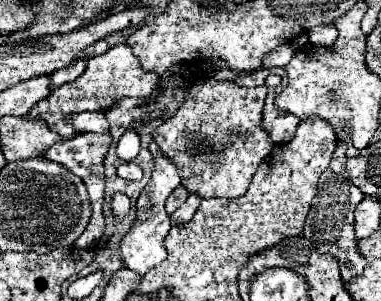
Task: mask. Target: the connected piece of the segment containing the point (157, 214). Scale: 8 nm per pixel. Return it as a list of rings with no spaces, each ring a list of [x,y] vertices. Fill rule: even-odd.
[[[150,142],[148,148],[150,148],[150,154],[154,156],[154,172],[152,172],[148,186],[142,190],[142,194],[136,200],[136,210],[138,210],[136,222],[126,232],[126,236],[120,240],[120,258],[122,258],[124,266],[136,274],[146,274],[148,268],[166,260],[164,238],[168,236],[168,230],[170,230],[170,218],[164,210],[164,202],[166,202],[168,194],[176,186],[180,186],[180,174],[176,172],[176,168],[172,168],[172,164],[168,164],[168,160],[164,160],[164,156],[160,156],[158,146],[154,142]]]

